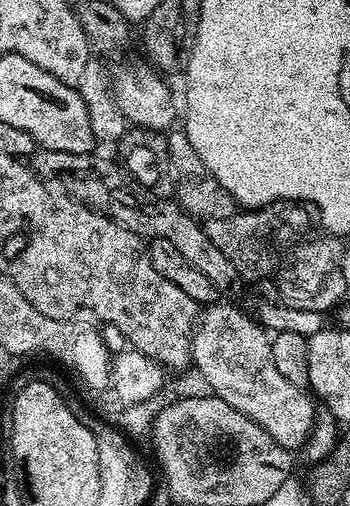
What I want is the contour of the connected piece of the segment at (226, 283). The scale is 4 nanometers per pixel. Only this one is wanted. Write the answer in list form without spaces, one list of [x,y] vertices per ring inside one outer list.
[[[38,149],[29,156],[28,163],[39,179],[51,184],[62,183],[61,190],[65,194],[124,225],[124,229],[142,236],[143,240],[168,240],[188,260],[192,269],[200,269],[200,273],[204,273],[204,277],[216,285],[219,293],[226,293],[234,282],[239,282],[238,270],[232,261],[228,261],[228,257],[224,257],[224,253],[220,253],[220,249],[216,249],[216,245],[212,245],[205,226],[199,220],[191,217],[173,198],[161,199],[139,187],[126,174],[121,162],[111,159],[101,159],[98,153],[81,155]]]

